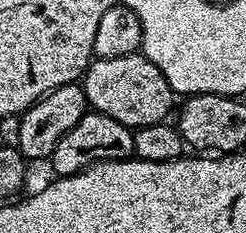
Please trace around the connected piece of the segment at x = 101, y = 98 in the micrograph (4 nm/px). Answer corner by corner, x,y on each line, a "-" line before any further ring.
141,52
115,58
94,58
80,85
91,111
112,116
112,120
131,128
166,122
176,106
176,95
168,80
164,80
164,72

